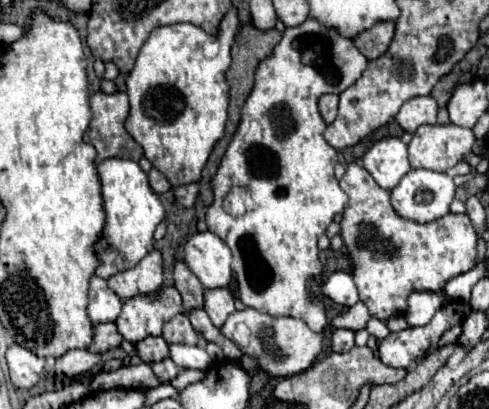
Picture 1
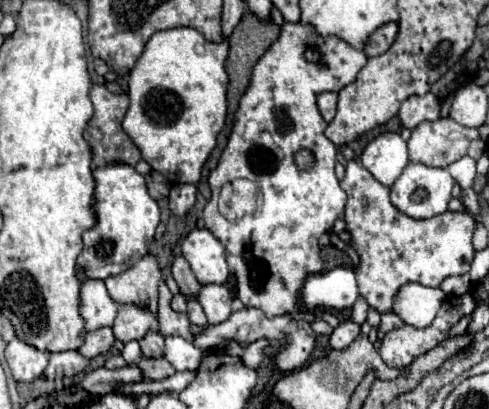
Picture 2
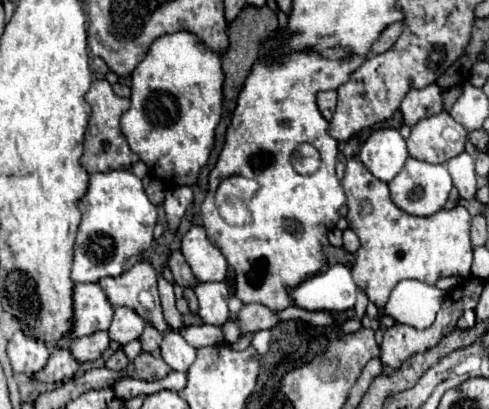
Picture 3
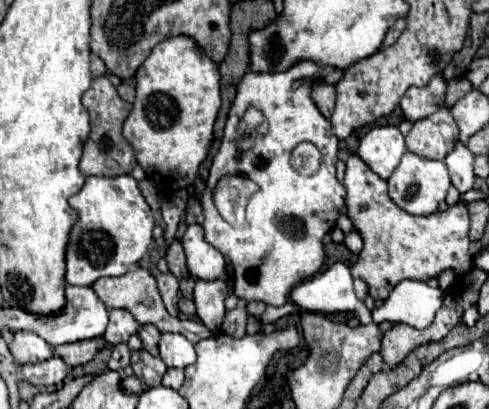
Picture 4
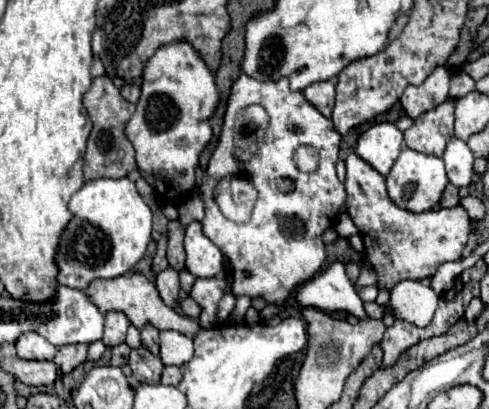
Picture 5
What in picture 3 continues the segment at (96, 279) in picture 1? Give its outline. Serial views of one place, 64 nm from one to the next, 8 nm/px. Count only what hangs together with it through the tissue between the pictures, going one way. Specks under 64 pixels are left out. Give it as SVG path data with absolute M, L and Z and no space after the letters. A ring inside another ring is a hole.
M90 282L74 286L74 330L70 332L70 338L80 338L98 330L108 330L112 316L114 306L104 296L100 284Z

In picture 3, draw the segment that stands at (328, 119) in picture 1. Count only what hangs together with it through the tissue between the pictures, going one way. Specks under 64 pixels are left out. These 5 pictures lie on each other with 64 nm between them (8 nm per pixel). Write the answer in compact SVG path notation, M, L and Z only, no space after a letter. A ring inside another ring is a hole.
M336 90L318 92L318 96L316 96L318 108L320 108L322 116L324 116L328 122L332 120L332 114L334 114L334 110L336 110L336 100L338 100L338 94L336 94Z

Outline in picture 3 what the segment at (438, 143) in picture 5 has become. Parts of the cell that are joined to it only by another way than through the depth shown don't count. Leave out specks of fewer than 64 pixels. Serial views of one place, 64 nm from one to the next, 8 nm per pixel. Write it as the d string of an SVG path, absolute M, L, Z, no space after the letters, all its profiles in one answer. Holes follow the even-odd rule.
M448 112L420 120L414 128L408 142L408 154L416 160L428 164L444 164L452 156L464 152L466 140L472 136L464 126L452 120Z

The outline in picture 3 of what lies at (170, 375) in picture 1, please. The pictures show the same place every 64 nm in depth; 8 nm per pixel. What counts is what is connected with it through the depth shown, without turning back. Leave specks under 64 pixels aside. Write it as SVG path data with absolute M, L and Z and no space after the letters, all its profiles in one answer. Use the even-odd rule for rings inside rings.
M142 352L134 360L134 366L136 366L136 376L140 380L160 380L172 372L172 368L162 358L154 358L146 352Z

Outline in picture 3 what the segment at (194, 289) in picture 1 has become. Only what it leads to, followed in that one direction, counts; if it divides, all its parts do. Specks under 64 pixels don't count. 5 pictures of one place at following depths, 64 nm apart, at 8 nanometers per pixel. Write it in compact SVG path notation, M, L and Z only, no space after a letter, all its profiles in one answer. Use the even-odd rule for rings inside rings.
M180 250L172 252L172 256L168 260L168 266L170 266L170 270L172 270L174 280L176 280L178 286L182 286L182 288L194 288L198 284L198 280L194 278L194 274L192 274L192 270L190 270L190 266L184 260L184 256L182 256Z

